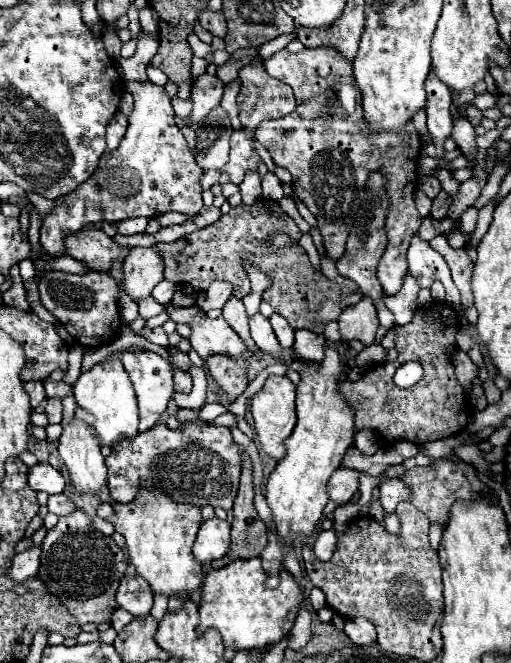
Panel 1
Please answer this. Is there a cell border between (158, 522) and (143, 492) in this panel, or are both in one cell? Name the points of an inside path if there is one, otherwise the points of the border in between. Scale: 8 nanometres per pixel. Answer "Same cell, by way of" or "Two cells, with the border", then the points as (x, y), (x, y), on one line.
Same cell, by way of (154, 508)

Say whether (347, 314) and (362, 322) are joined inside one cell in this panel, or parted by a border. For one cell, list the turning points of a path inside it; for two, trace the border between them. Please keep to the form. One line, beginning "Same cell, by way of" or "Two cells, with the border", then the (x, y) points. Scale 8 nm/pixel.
Same cell, by way of (355, 317)

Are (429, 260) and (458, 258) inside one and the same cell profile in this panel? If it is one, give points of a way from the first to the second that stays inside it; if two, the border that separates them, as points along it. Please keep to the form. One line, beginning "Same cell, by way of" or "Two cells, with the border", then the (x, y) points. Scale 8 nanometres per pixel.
Two cells, with the border (429, 242), (432, 249), (435, 249), (444, 257), (450, 268), (453, 282), (458, 287), (458, 291), (460, 291), (460, 308)

